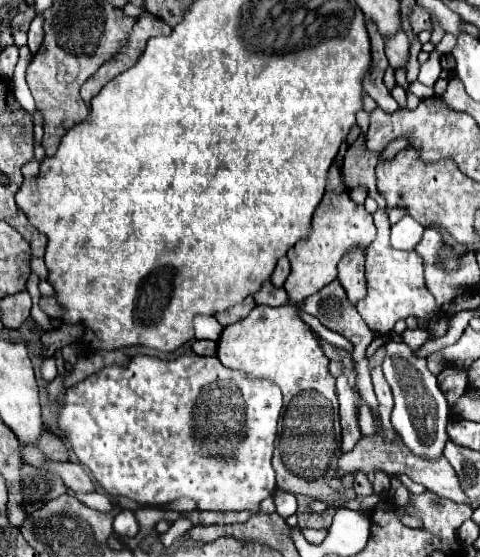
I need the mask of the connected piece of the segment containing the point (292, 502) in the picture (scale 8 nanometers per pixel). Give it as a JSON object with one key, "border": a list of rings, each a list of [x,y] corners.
{"border":[[[277,489],[273,497],[275,497],[277,513],[279,513],[283,519],[285,519],[285,517],[289,517],[289,515],[293,515],[293,513],[297,511],[297,499],[295,499],[295,495],[291,495],[291,493],[287,493],[287,491]]]}

